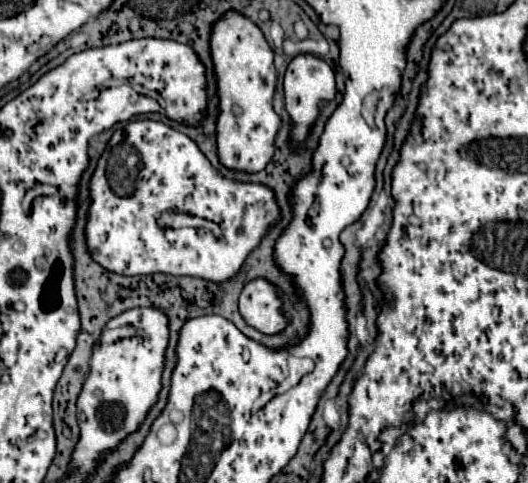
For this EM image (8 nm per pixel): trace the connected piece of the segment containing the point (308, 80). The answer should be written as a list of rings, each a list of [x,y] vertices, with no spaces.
[[[312,54],[296,55],[284,75],[284,99],[286,99],[286,109],[296,123],[292,129],[292,141],[300,143],[306,139],[308,127],[316,121],[320,103],[322,101],[332,101],[336,95],[336,81],[334,81],[334,71],[328,67],[326,61]]]

